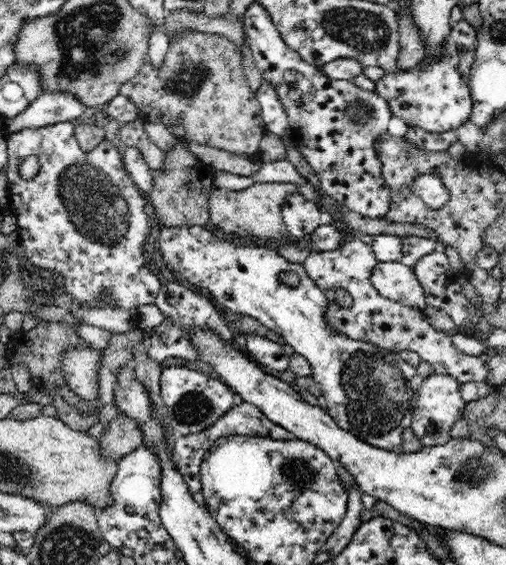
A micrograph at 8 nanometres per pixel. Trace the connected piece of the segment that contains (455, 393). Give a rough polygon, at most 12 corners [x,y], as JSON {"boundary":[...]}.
{"boundary":[[421,382],[410,427],[423,446],[448,442],[463,418],[460,383]]}

